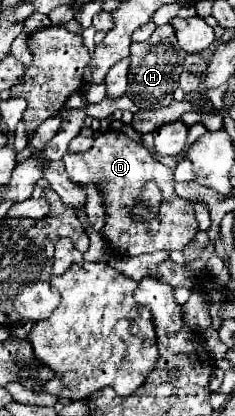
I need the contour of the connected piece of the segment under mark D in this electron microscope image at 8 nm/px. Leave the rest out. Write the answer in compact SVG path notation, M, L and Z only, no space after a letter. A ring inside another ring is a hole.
M105 132L95 138L91 150L83 154L65 154L63 156L65 170L69 178L79 184L97 184L105 192L105 208L107 218L103 226L103 238L109 242L109 248L117 256L139 256L157 250L181 250L199 230L191 202L179 198L173 190L173 170L153 160L145 146L137 144L123 132ZM153 180L163 192L163 204L159 206L157 218L149 222L137 222L131 216L131 210L139 202L139 192L145 182Z

